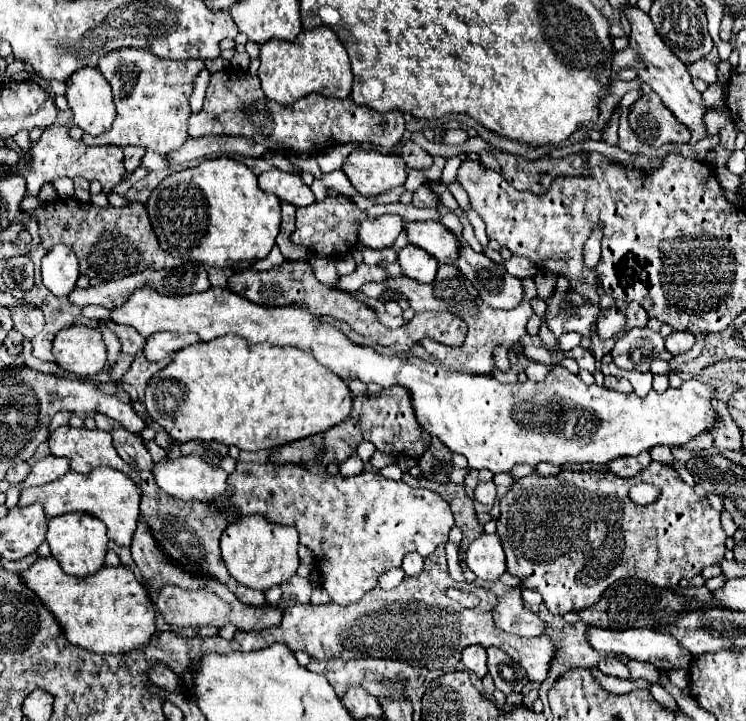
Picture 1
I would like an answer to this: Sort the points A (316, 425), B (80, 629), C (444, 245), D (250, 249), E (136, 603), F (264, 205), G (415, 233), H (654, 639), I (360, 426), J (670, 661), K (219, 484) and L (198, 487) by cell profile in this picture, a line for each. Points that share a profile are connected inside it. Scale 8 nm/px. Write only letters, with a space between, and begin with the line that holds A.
A
B E
C G
D F
H J
I
K L

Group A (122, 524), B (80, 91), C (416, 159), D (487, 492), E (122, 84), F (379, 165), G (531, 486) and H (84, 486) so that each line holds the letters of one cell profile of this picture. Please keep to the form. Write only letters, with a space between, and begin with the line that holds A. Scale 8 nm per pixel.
A H
B
C
D
E
F
G

